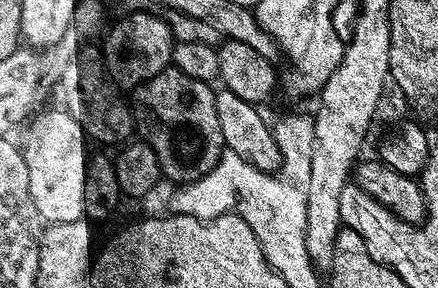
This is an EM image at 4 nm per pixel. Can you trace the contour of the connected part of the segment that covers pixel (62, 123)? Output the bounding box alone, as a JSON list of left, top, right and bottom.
[22,106,90,225]

